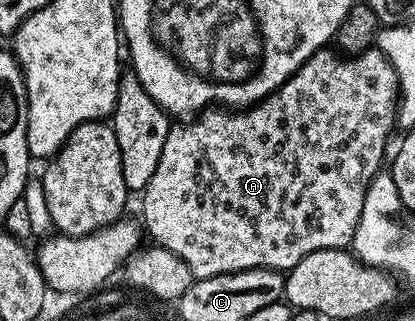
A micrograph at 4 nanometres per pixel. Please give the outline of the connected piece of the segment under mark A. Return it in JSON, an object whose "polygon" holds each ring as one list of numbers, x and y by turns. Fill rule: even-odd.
{"polygon":[[328,46,319,48,313,56,306,58,302,67,285,84,278,86,278,90,274,90,257,104,244,106,239,110,225,110,220,106,212,106,187,122,176,122,169,127,166,146,162,146,162,158,158,158,154,175,150,177,150,182,144,187,142,193,143,231,147,235,148,232,152,235,153,245,170,250,170,254,178,254,178,258,182,258,182,262,190,266,193,277,198,280,251,268,287,270,302,262,306,254,314,254,314,250,347,249,351,245,353,234,356,233,366,190,376,173,381,171,383,164,380,163,383,160,385,163,386,153,389,151,388,139,392,136,392,127,395,129,398,124,399,106,398,74,386,58,386,54,379,48,375,46,367,48,356,56,341,54]]}

